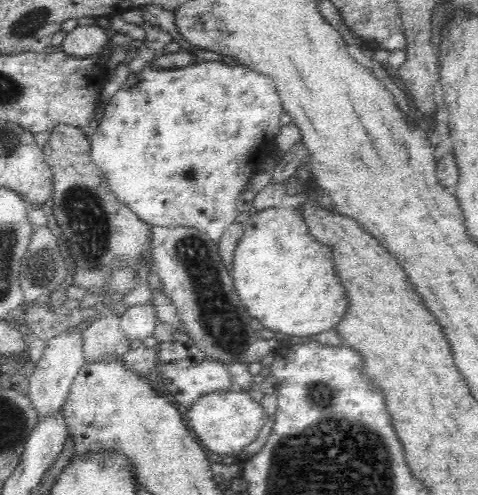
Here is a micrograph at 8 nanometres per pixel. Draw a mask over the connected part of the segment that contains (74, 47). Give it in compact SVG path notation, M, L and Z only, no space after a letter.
M98 25L76 26L66 34L63 52L78 59L91 58L105 50L108 37L108 33Z

